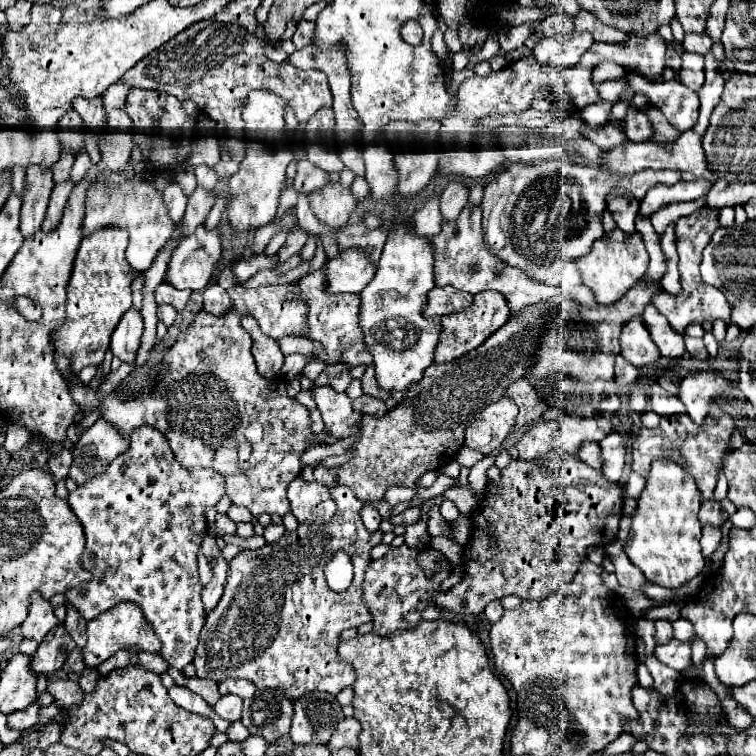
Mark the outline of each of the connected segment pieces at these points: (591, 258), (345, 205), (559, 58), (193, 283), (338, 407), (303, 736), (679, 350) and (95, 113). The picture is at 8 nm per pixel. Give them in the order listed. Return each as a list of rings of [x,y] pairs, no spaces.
[[[614,229],[612,233],[594,241],[592,251],[576,259],[576,263],[582,283],[594,293],[596,301],[600,305],[614,305],[630,287],[634,287],[644,277],[648,269],[648,251],[644,249],[640,233],[634,233],[634,237],[626,237],[626,233]]]
[[[328,183],[326,187],[318,189],[318,193],[310,193],[308,201],[318,221],[330,229],[344,227],[356,207],[356,199],[352,197],[350,189],[344,189],[340,183]]]
[[[560,33],[552,37],[544,37],[536,47],[534,47],[534,57],[542,65],[558,67],[558,69],[568,69],[574,67],[576,61],[588,51],[592,45],[592,35],[590,33]]]
[[[198,227],[172,251],[164,281],[176,289],[200,291],[208,285],[220,257],[222,245],[218,231]]]
[[[316,387],[312,391],[318,411],[324,419],[324,429],[334,439],[344,439],[352,435],[352,427],[362,419],[360,413],[352,409],[352,401],[346,393],[336,393],[332,387]]]
[[[312,691],[294,701],[294,717],[290,727],[290,739],[296,745],[330,741],[332,731],[344,719],[342,707],[336,697],[322,691]]]
[[[648,303],[644,307],[642,319],[644,319],[644,325],[646,325],[652,341],[658,345],[662,357],[678,359],[684,355],[684,351],[686,351],[684,337],[680,333],[674,333],[674,329],[670,329],[666,317],[662,317],[652,303]]]
[[[98,97],[84,101],[84,99],[74,99],[72,109],[80,115],[84,127],[88,129],[102,129],[106,127],[106,111],[102,109],[102,105],[98,105]]]

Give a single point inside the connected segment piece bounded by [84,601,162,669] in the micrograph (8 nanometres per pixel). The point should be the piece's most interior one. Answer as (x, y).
(124, 625)

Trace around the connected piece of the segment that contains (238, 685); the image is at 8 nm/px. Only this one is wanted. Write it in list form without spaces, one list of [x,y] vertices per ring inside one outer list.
[[[242,679],[222,681],[222,683],[218,683],[218,687],[220,687],[220,693],[222,693],[222,695],[232,693],[232,695],[238,695],[238,697],[242,697],[242,699],[252,697],[254,691],[256,691],[254,685],[250,685],[250,681],[242,681]]]

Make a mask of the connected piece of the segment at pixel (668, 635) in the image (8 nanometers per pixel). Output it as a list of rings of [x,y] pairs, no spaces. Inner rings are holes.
[[[656,621],[656,633],[654,633],[656,645],[664,645],[670,639],[672,639],[672,625],[668,621]]]

